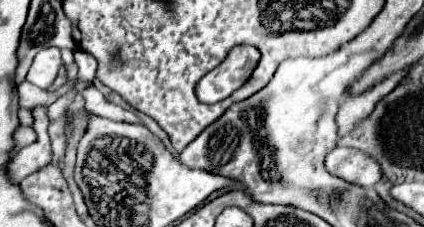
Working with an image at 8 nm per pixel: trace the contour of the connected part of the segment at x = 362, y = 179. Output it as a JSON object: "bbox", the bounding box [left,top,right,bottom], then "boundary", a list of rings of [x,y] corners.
{"bbox":[325,146,381,188],"boundary":[[[335,146],[325,160],[327,172],[331,172],[337,178],[343,178],[345,182],[371,188],[381,180],[381,166],[375,158],[369,154],[357,150],[357,148],[345,148]]]}

